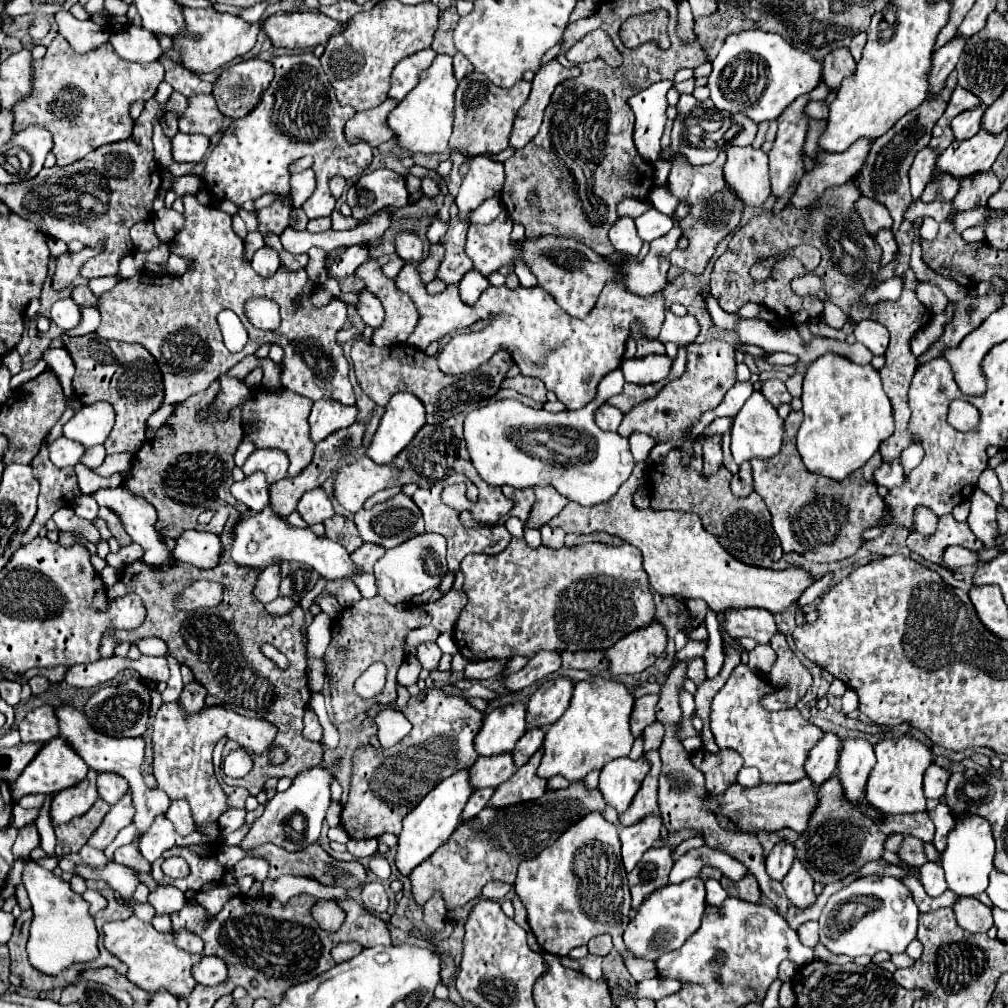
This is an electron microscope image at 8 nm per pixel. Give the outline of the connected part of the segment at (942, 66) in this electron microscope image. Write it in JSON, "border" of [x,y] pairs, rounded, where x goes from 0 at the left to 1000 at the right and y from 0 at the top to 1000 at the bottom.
{"border":[[[945,38],[941,44],[926,52],[926,69],[922,69],[921,73],[921,93],[928,95],[938,85],[938,79],[945,71],[955,46],[957,46],[957,40]]]}

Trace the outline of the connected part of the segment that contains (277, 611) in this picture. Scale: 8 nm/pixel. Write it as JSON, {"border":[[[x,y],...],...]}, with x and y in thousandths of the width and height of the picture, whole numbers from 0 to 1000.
{"border":[[[275,591],[271,597],[263,599],[265,607],[267,607],[267,609],[271,609],[271,611],[281,611],[281,609],[287,609],[291,601],[295,601],[295,599],[293,599],[289,593],[283,593],[283,591]]]}

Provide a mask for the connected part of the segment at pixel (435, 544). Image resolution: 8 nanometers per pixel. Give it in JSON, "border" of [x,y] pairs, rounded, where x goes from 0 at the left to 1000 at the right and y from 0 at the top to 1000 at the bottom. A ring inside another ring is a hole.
{"border":[[[424,528],[410,532],[408,536],[384,546],[382,552],[376,554],[372,560],[372,575],[376,591],[380,591],[386,599],[396,599],[396,597],[406,597],[410,591],[420,589],[426,583],[434,583],[439,571],[445,567],[441,546],[443,546],[441,534]]]}

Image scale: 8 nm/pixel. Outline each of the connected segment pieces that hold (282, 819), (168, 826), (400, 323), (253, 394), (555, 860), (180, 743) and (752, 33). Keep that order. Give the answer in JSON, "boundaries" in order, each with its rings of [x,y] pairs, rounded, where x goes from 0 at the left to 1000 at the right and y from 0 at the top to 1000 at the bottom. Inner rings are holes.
{"boundaries":[[[[307,762],[307,764],[299,766],[291,774],[287,784],[275,786],[263,798],[261,810],[251,815],[249,825],[239,835],[239,841],[245,843],[249,839],[269,835],[269,837],[275,837],[275,839],[283,841],[285,845],[297,845],[299,841],[305,841],[307,837],[314,835],[314,831],[318,827],[318,815],[320,815],[322,806],[324,806],[326,796],[328,796],[328,786],[326,786],[326,776],[328,774],[330,774],[330,766],[326,762]],[[293,810],[301,812],[303,821],[291,821],[291,812]]],[[[156,810],[154,815],[150,817],[150,821],[146,825],[142,825],[138,829],[138,843],[140,847],[152,855],[156,853],[164,843],[168,843],[170,839],[174,837],[180,837],[180,839],[188,839],[188,837],[195,837],[199,835],[201,831],[193,825],[193,827],[188,827],[188,829],[180,829],[174,825],[172,817],[164,812],[164,810]]],[[[372,258],[358,262],[354,266],[354,272],[362,278],[362,284],[370,288],[370,292],[380,300],[382,306],[382,317],[370,327],[368,339],[372,343],[402,341],[416,317],[412,302],[392,284],[388,276],[378,270],[378,264]]],[[[219,371],[217,375],[219,387],[215,395],[199,409],[195,417],[203,419],[213,419],[213,417],[225,417],[231,405],[239,405],[239,423],[243,427],[243,435],[247,435],[253,444],[275,444],[281,446],[287,452],[287,470],[285,472],[295,472],[299,464],[303,464],[309,454],[313,440],[307,435],[307,409],[311,399],[299,391],[293,391],[283,385],[263,385],[263,383],[245,383],[237,375],[229,375],[225,371]],[[245,425],[253,425],[251,429],[245,429]]],[[[586,806],[584,810],[578,810],[535,849],[519,853],[513,861],[509,881],[517,891],[523,903],[523,915],[541,944],[563,948],[566,940],[582,937],[584,931],[602,925],[630,974],[652,968],[648,954],[630,950],[618,937],[618,925],[624,917],[626,903],[622,865],[616,855],[612,819],[604,817],[596,808]]],[[[176,696],[162,698],[152,716],[152,770],[156,780],[172,794],[188,794],[191,813],[195,817],[207,817],[215,813],[223,802],[225,792],[211,768],[211,742],[223,728],[257,728],[257,746],[265,746],[271,740],[275,720],[263,714],[241,712],[225,702],[209,700],[193,710],[186,710]]],[[[739,30],[725,34],[711,58],[703,75],[705,99],[711,107],[721,111],[735,111],[747,121],[771,119],[791,95],[803,93],[814,81],[814,62],[787,48],[773,34],[757,30]]]]}

